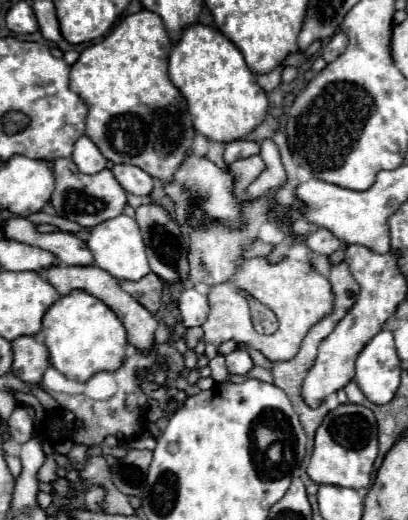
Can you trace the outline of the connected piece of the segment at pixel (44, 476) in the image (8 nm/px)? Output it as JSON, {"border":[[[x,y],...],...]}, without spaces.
{"border":[[[50,456],[48,458],[48,468],[40,468],[38,470],[38,482],[52,482],[56,478],[56,462]]]}

